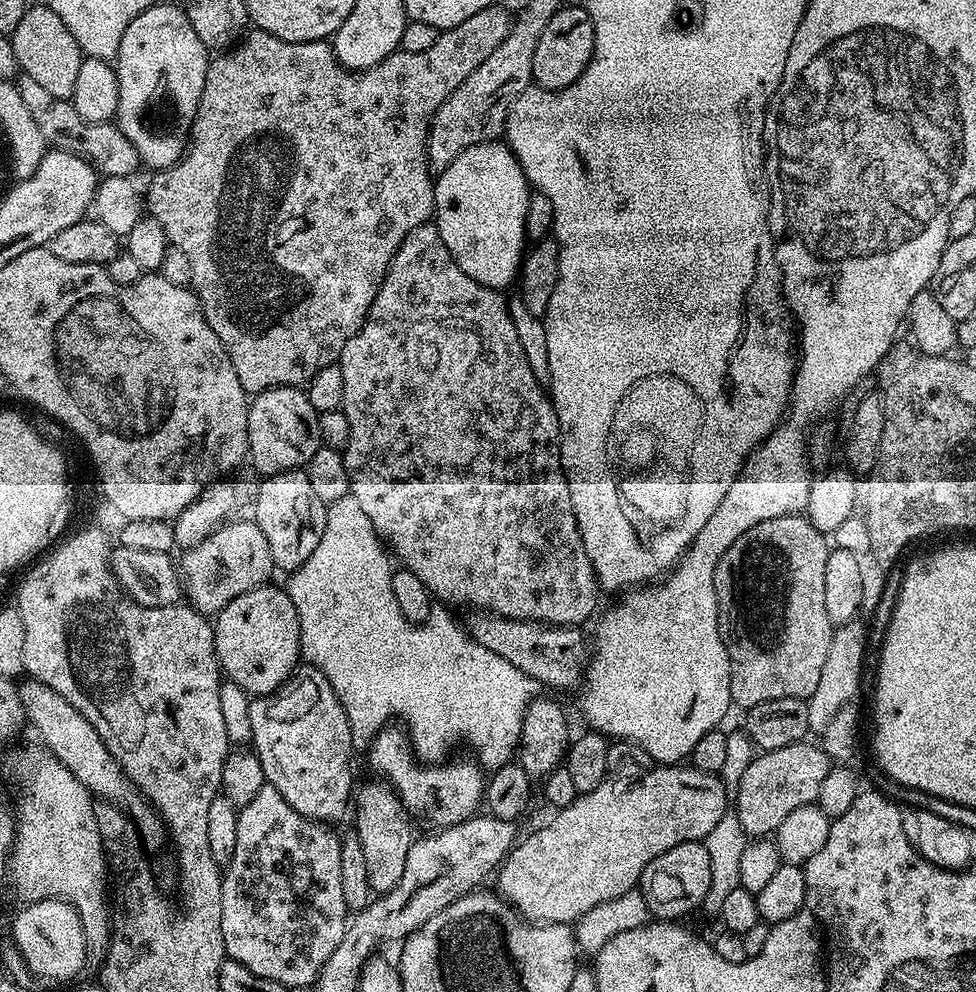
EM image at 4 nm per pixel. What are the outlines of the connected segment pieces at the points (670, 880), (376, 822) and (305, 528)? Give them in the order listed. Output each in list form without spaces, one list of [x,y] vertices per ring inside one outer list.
[[[687,840],[684,844],[658,854],[654,862],[646,866],[640,875],[638,891],[644,896],[649,913],[660,922],[676,922],[680,916],[688,916],[703,905],[710,890],[710,854],[699,840]]]
[[[387,782],[380,784],[364,784],[355,789],[354,812],[356,808],[356,825],[354,831],[362,842],[362,851],[366,857],[366,870],[370,874],[370,886],[373,893],[383,894],[394,890],[402,878],[402,870],[406,867],[406,854],[410,854],[410,846],[414,839],[412,833],[413,817],[400,800],[396,789]]]
[[[293,470],[278,476],[270,476],[259,481],[260,489],[256,492],[256,516],[254,523],[260,527],[270,546],[272,563],[284,574],[291,574],[314,554],[318,542],[322,542],[322,530],[326,530],[328,517],[326,506],[314,494],[307,475]]]

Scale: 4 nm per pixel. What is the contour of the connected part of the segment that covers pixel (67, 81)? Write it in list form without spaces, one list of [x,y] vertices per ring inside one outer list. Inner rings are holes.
[[[33,3],[22,14],[22,22],[18,22],[18,26],[10,34],[10,39],[16,67],[23,75],[34,78],[34,82],[38,82],[38,86],[43,86],[48,93],[54,94],[54,98],[72,99],[82,53],[66,22],[62,22],[62,18],[54,14],[54,10],[50,10],[47,3]]]

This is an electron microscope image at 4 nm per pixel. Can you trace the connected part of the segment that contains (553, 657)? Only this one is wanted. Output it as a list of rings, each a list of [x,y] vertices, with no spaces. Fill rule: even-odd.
[[[476,614],[466,631],[486,650],[494,650],[502,658],[506,658],[514,666],[518,666],[537,685],[548,688],[575,689],[581,683],[586,671],[586,661],[590,656],[590,648],[584,645],[584,636],[576,626],[549,626],[534,624],[531,620],[507,620],[495,614]]]

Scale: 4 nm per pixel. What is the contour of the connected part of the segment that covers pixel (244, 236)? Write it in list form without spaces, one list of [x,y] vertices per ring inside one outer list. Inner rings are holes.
[[[499,6],[478,10],[478,14],[466,18],[466,22],[443,29],[438,42],[434,42],[430,50],[422,50],[422,54],[397,50],[382,62],[360,72],[343,68],[332,53],[328,40],[286,42],[282,38],[274,38],[274,34],[259,30],[249,31],[235,46],[209,59],[206,86],[202,90],[198,114],[192,123],[190,143],[177,164],[159,169],[153,175],[156,177],[147,181],[146,208],[151,216],[162,222],[169,245],[182,250],[182,254],[190,258],[190,287],[200,300],[206,322],[210,322],[210,330],[218,334],[218,342],[222,342],[244,392],[255,394],[268,388],[306,386],[314,374],[322,370],[322,366],[339,361],[346,342],[358,334],[367,320],[370,306],[406,234],[433,219],[436,189],[434,173],[428,162],[428,128],[438,106],[442,106],[451,92],[458,90],[458,86],[462,86],[462,82],[466,82],[466,78],[470,78],[470,74],[474,74],[486,58],[490,58],[491,52],[511,30],[513,21],[509,12]]]

